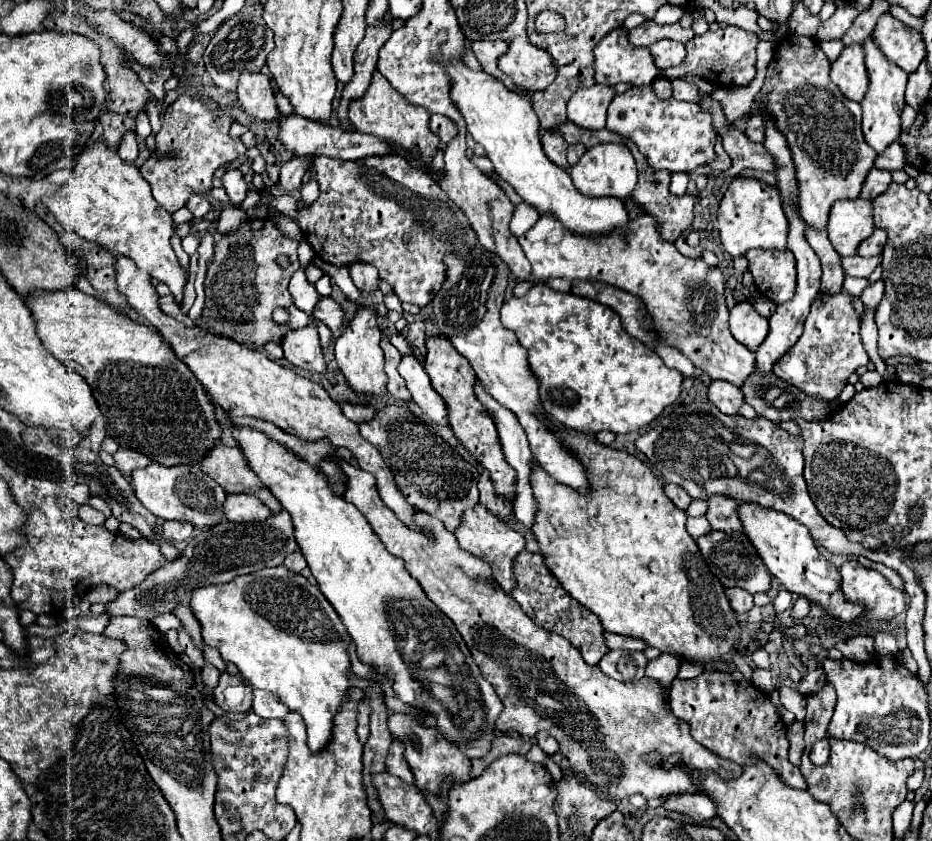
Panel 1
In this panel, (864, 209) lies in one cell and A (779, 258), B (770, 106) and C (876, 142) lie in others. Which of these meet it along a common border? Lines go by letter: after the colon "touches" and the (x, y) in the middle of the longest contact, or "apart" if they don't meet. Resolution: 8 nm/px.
A: apart
B: touches (833, 203)
C: apart

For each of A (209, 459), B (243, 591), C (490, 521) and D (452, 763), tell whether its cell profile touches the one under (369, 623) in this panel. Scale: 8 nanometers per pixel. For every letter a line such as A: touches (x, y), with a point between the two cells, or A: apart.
A: touches (259, 478)
B: touches (334, 610)
C: apart
D: touches (452, 743)

